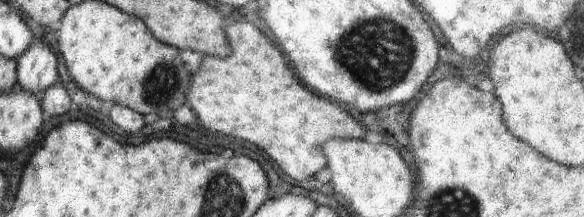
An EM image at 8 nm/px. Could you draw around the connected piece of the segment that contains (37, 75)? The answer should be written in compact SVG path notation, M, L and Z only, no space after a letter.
M33 39L28 50L17 60L16 86L40 97L59 81L58 61L54 52L42 40Z

